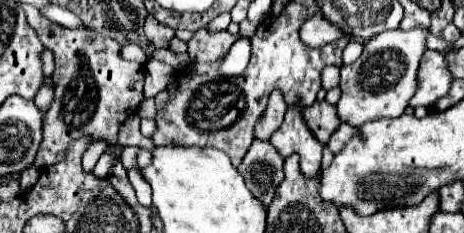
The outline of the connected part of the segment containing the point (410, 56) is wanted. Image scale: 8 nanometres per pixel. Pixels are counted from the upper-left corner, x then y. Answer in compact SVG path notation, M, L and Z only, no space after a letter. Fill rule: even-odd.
M428 29L410 31L384 31L364 43L362 57L340 69L340 101L336 103L338 119L352 127L360 127L364 121L382 117L400 117L408 107L408 101L416 93L416 71L426 51L424 39Z

